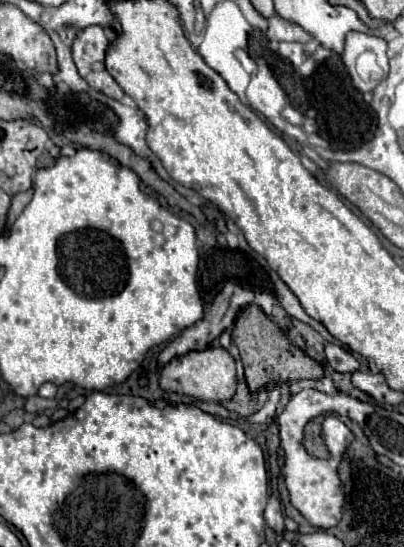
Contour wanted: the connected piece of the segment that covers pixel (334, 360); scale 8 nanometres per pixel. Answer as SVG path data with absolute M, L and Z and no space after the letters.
M326 344L326 360L340 374L352 374L360 368L360 362L348 350L334 344Z

